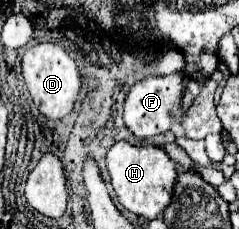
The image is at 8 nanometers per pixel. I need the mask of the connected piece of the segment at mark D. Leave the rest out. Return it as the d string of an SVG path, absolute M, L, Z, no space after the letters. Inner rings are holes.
M44 41L44 43L28 47L28 51L22 57L22 75L24 75L32 101L36 103L38 111L44 117L62 119L72 111L78 91L80 91L80 73L78 73L76 63L60 45Z

